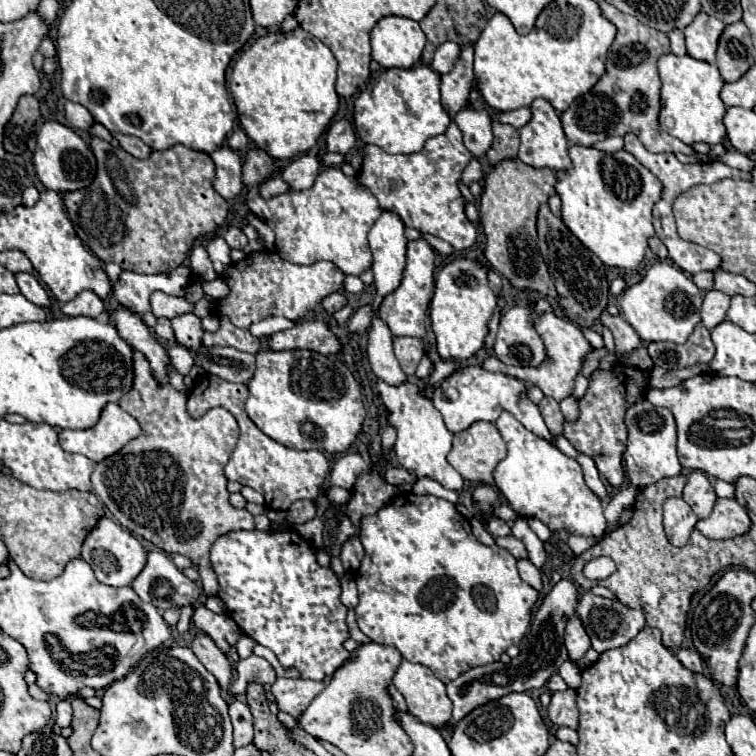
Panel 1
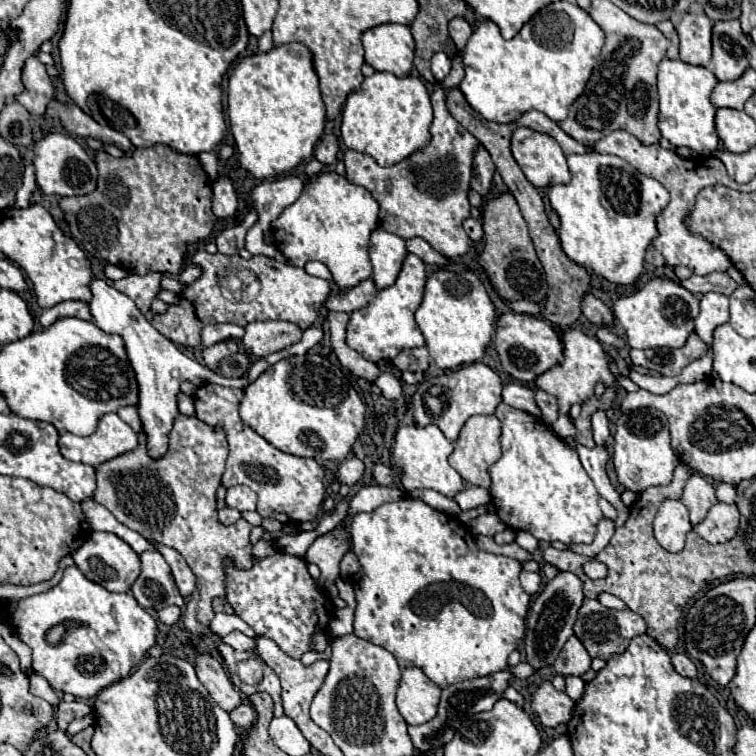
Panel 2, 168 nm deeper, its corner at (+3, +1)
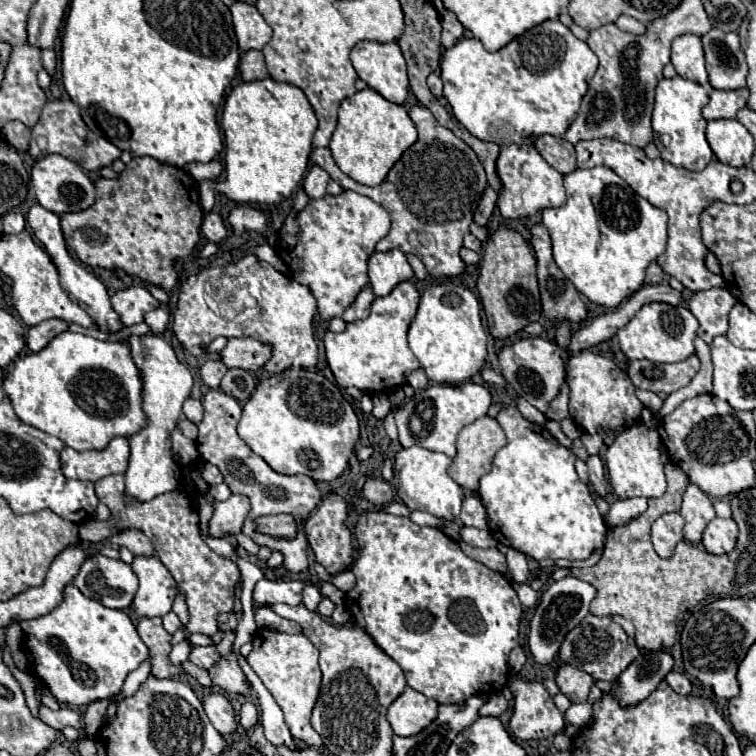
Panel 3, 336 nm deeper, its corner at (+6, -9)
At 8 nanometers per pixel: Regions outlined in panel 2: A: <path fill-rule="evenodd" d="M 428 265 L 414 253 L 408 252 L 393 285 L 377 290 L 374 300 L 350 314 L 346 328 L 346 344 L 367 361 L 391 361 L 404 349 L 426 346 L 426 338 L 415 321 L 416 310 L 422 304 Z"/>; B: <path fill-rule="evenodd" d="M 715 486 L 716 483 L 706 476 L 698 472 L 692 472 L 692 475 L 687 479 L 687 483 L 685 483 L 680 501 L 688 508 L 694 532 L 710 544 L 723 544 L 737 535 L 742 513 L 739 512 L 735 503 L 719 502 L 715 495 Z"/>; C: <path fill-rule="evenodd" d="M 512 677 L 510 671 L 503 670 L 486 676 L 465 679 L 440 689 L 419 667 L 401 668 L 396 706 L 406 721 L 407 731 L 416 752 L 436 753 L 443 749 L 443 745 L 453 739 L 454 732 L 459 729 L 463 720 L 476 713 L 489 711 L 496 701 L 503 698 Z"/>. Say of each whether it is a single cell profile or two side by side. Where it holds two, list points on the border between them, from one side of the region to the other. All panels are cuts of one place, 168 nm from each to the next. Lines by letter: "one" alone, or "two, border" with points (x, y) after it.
A: one
B: two, border (719, 502), (716, 502), (707, 511), (705, 516), (693, 526)
C: two, border (441, 689), (436, 714), (425, 722), (407, 725)

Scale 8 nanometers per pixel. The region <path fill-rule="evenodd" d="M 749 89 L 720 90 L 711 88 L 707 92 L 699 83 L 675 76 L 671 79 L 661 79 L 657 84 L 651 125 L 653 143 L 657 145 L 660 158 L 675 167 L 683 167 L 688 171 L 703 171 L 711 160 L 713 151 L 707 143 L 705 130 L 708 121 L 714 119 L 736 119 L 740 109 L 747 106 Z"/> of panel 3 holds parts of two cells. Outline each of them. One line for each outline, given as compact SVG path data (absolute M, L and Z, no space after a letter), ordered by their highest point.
M675 76L671 79L661 79L657 84L651 125L653 129L653 143L657 145L660 158L675 167L683 167L688 171L703 171L711 160L713 151L707 143L705 130L707 121L702 110L709 101L708 92L699 83Z
M711 88L709 101L703 107L702 114L708 122L714 119L736 119L740 109L747 106L749 89L720 90Z

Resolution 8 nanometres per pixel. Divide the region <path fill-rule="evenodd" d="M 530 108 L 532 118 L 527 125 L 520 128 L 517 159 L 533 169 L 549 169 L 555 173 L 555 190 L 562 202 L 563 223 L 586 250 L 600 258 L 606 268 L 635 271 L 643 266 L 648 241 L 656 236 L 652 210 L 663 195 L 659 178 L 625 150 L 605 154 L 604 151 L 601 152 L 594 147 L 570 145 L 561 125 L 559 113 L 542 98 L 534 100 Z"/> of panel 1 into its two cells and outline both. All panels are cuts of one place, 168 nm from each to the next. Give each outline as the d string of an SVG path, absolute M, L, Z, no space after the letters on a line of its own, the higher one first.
M542 98L534 100L530 108L532 118L527 125L520 128L517 159L533 169L549 169L553 173L572 168L572 161L568 153L570 143L565 136L559 113Z
M570 145L568 153L572 168L555 173L555 190L562 202L563 223L586 250L600 258L606 268L637 270L643 266L648 241L656 236L652 210L663 195L659 178L625 150L605 154L594 147Z

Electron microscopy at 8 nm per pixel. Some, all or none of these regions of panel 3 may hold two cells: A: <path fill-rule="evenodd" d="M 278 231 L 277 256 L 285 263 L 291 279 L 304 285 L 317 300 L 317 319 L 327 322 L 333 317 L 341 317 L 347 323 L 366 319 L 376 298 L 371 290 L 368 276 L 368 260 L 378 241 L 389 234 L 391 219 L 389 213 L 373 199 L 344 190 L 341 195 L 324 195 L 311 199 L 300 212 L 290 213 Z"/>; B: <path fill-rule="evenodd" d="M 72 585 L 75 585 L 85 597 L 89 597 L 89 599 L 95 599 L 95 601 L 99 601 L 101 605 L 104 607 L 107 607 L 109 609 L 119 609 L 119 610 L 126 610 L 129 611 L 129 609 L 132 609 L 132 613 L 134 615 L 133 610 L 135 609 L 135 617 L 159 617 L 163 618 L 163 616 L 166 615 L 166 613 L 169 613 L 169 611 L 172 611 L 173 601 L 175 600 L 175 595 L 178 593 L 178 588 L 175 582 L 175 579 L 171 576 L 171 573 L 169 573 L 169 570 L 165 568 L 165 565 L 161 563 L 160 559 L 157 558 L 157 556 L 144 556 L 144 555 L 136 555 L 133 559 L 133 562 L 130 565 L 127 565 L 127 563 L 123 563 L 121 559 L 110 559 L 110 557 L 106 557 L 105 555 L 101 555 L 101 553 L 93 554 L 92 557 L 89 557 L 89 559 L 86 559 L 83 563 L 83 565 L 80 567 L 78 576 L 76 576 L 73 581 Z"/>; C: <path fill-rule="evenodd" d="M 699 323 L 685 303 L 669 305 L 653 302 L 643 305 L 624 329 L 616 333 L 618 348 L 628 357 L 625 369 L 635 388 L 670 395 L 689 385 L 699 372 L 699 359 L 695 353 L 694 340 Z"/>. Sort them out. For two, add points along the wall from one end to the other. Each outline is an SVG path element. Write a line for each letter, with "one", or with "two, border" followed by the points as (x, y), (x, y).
A: two, border (369, 284), (356, 295), (340, 314), (341, 316)
B: two, border (130, 565), (137, 580), (137, 589), (131, 602), (131, 608)
C: two, border (693, 354), (682, 360), (668, 363), (653, 362), (645, 358), (631, 359), (629, 361)

